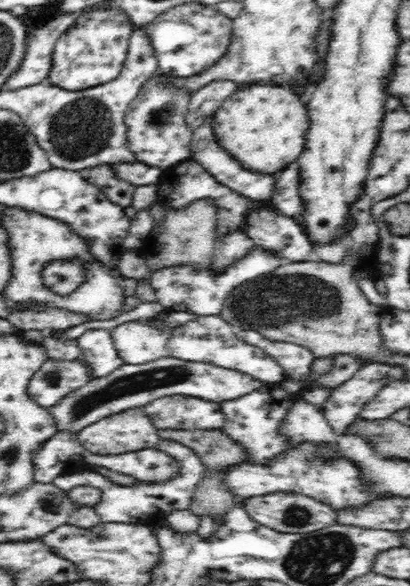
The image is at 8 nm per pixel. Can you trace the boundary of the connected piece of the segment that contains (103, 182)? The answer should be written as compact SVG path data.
M103 164L95 166L95 168L86 169L83 173L84 178L90 184L97 186L103 194L113 203L127 208L132 206L133 193L136 187L125 181L115 177L113 164Z

